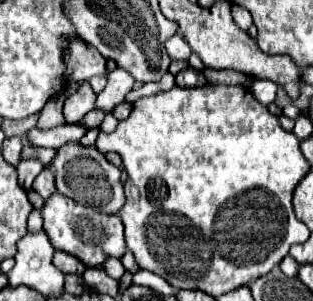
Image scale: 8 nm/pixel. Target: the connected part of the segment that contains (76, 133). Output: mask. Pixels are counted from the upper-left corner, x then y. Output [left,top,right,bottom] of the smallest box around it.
[29,123,89,149]

